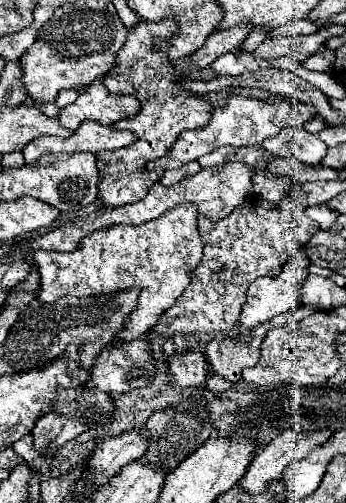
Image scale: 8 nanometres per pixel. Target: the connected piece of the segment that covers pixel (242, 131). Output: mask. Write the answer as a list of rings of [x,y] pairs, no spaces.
[[[228,97],[226,105],[222,109],[216,109],[212,113],[212,119],[208,125],[198,127],[194,131],[186,131],[178,137],[172,151],[166,155],[166,159],[158,159],[148,163],[148,169],[162,167],[162,169],[180,169],[182,165],[196,161],[198,157],[212,153],[218,147],[224,145],[260,145],[264,139],[274,137],[284,127],[304,125],[312,117],[316,117],[316,109],[308,103],[294,101],[294,99],[282,99],[282,101],[262,101],[252,97]]]

